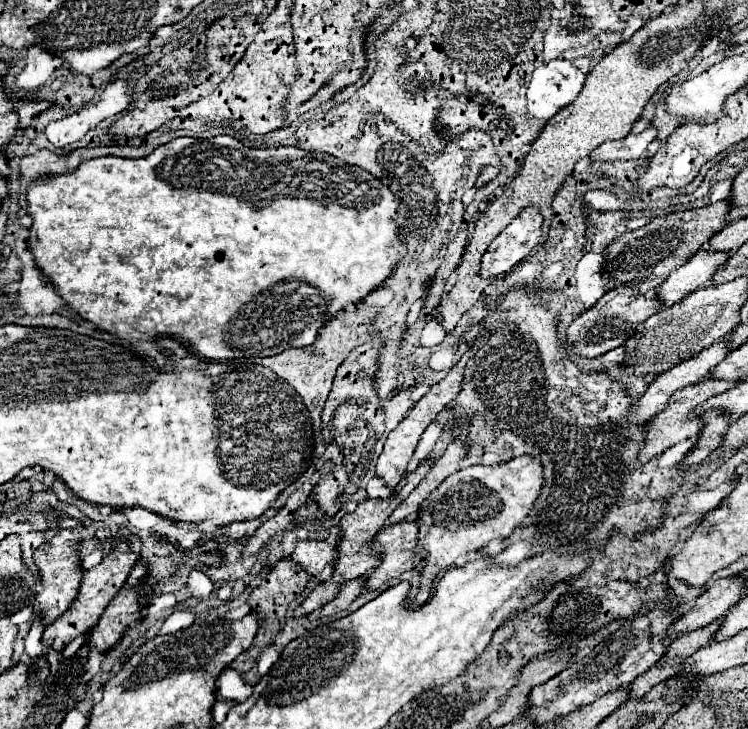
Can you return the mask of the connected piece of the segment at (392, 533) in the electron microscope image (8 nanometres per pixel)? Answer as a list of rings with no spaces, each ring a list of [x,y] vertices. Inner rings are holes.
[[[402,521],[386,525],[378,537],[374,537],[374,549],[382,553],[382,563],[370,575],[366,575],[366,589],[380,589],[384,583],[398,579],[404,571],[420,567],[424,551],[418,547],[418,523]]]

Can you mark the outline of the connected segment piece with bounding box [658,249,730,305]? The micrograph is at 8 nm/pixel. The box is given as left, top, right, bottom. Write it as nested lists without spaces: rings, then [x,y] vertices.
[[[698,249],[690,263],[682,265],[670,275],[670,279],[666,279],[666,283],[658,287],[658,297],[664,305],[674,305],[692,291],[698,291],[700,287],[710,287],[714,273],[728,261],[728,257],[730,253],[726,251]]]

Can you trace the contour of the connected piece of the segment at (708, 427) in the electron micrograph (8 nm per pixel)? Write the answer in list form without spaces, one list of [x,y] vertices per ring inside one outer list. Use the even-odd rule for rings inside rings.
[[[706,411],[702,415],[702,421],[704,421],[704,427],[702,427],[702,433],[698,437],[698,443],[694,445],[694,449],[686,455],[686,461],[684,461],[684,469],[694,465],[694,463],[700,463],[704,461],[712,451],[716,451],[722,441],[724,441],[724,435],[730,427],[730,413],[722,413],[722,411]]]

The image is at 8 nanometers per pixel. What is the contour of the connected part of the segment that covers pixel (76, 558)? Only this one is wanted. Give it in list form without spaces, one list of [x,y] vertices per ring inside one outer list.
[[[62,529],[56,533],[56,537],[52,537],[50,541],[46,541],[34,551],[34,561],[36,567],[42,571],[42,587],[44,587],[42,593],[34,599],[34,609],[42,611],[46,625],[58,619],[78,595],[82,573],[84,573],[80,567],[80,541],[82,541],[80,531]]]

